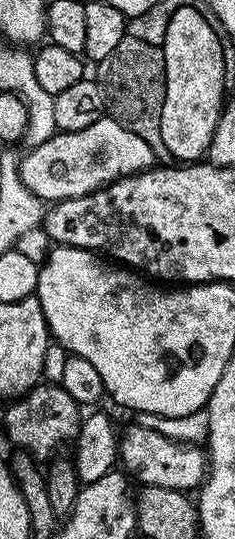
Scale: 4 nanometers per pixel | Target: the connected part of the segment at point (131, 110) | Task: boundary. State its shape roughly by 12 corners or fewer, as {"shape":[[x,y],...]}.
{"shape":[[127,36],[96,75],[109,117],[171,161],[161,46]]}

